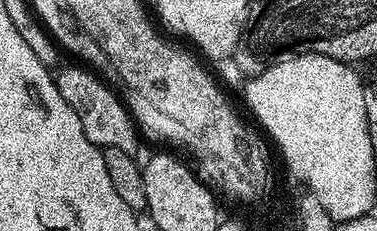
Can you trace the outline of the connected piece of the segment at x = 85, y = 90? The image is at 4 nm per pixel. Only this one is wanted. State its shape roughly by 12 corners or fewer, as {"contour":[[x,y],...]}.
{"contour":[[60,67],[61,98],[102,149],[138,153],[126,106],[94,71]]}

